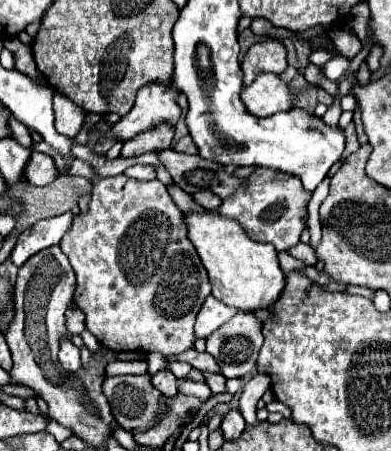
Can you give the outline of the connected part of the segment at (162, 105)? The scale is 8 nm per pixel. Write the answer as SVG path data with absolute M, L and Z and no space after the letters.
M163 83L145 85L137 93L133 109L115 123L111 135L115 135L119 141L127 141L137 133L151 129L163 121L175 125L181 115L177 97L179 91L175 87Z

